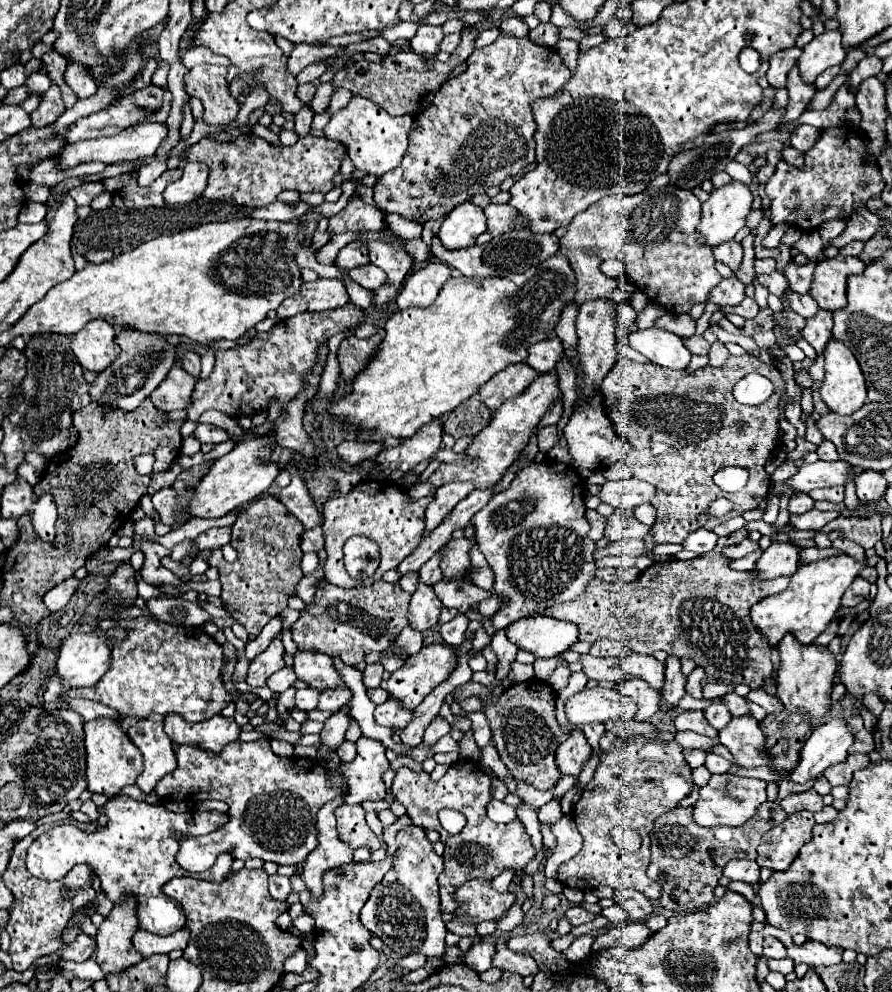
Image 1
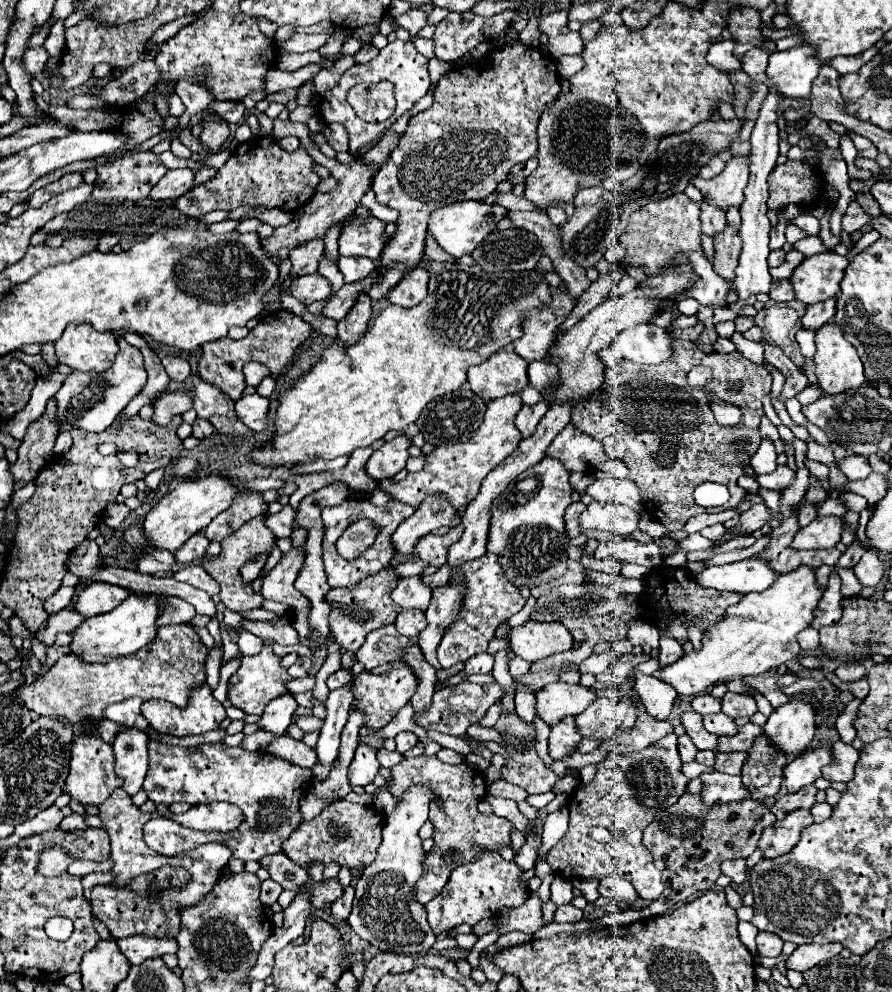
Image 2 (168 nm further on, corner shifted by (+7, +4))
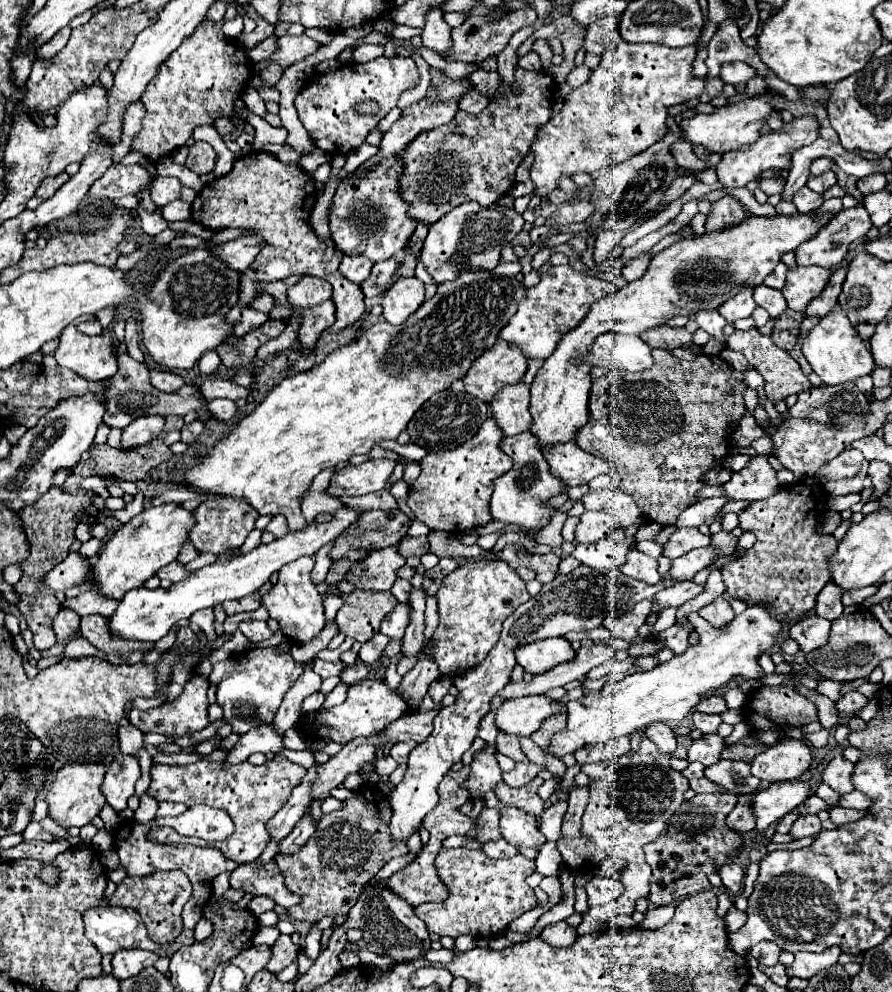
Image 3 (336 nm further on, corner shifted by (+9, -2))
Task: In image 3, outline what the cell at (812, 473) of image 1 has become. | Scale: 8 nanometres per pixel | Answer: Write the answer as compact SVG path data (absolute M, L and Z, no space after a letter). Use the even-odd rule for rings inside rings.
M755 454L741 472L735 472L731 480L723 484L723 496L729 500L749 500L749 502L763 500L763 498L773 496L777 490L779 490L779 484L775 478L775 470L769 466L765 454Z

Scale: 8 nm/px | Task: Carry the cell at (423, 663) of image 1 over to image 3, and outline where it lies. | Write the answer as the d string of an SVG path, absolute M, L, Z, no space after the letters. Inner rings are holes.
M363 680L359 684L349 686L347 692L347 700L339 706L327 708L327 710L315 710L309 714L303 714L299 720L299 728L301 732L307 736L307 732L317 730L321 726L329 728L329 738L335 742L351 742L353 738L359 736L373 736L379 734L381 730L385 730L385 726L389 726L391 722L395 722L397 718L401 718L401 714L405 714L407 704L395 694L395 690L391 690L383 680Z

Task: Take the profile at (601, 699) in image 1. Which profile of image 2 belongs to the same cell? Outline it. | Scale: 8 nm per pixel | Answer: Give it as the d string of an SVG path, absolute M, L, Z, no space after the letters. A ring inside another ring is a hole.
M553 682L537 692L537 714L547 724L555 726L567 716L579 716L595 700L597 694L593 688L585 688L581 684Z

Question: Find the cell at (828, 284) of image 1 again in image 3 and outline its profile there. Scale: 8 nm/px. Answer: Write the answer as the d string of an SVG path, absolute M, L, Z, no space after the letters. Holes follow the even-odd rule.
M795 266L787 272L787 282L783 288L783 296L787 300L789 310L805 312L809 302L821 294L821 290L829 284L831 270L821 266Z

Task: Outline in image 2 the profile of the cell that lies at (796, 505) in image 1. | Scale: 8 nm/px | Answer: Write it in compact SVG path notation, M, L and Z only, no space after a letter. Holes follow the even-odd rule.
M761 502L761 504L755 504L755 506L751 506L747 512L741 514L737 528L745 530L745 532L753 532L753 530L757 530L757 528L767 526L769 520L773 520L773 514L771 514L771 510L767 508L767 504Z

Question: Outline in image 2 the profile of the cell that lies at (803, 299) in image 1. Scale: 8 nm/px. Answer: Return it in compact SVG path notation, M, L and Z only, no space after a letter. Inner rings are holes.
M789 280L773 282L773 284L771 284L771 290L769 290L769 298L771 298L773 302L779 302L779 304L785 304L785 302L795 300L795 292L793 292L793 288L791 288L791 282L789 282Z

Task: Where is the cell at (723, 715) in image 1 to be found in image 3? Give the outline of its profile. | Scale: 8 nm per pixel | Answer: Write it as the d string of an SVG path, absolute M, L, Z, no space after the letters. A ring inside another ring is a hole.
M711 694L711 696L703 698L703 700L695 706L695 710L707 712L707 714L721 714L721 712L727 710L727 704L725 704L725 698L723 698L723 696Z

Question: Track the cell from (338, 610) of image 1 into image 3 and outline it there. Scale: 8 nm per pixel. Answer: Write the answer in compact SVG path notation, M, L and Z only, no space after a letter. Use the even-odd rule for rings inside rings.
M353 590L343 608L337 612L339 630L357 642L367 642L379 632L381 620L395 610L399 602L391 592L367 592Z

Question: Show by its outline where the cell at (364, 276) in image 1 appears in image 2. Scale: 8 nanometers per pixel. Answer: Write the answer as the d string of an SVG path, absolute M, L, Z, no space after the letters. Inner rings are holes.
M339 258L339 270L345 276L345 282L363 280L371 270L375 270L375 262L369 258Z

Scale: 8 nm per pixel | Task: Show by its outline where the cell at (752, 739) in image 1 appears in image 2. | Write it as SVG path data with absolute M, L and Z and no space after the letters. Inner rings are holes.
M723 712L719 714L709 714L709 716L703 716L703 724L705 728L711 732L711 734L717 734L717 736L733 736L737 734L737 724L733 718L725 716Z

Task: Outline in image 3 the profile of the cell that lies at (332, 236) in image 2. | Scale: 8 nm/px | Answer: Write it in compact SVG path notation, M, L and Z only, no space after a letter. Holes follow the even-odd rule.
M265 144L263 150L267 154L273 154L281 162L287 162L287 164L297 164L297 158L299 158L287 144Z

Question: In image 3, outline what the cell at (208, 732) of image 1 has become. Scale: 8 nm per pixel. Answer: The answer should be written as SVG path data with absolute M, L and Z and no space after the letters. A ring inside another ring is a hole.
M193 674L193 678L189 678L189 682L185 684L185 690L181 692L181 696L177 696L175 700L167 702L165 706L161 706L161 710L131 710L127 714L127 720L137 726L141 732L157 732L157 734L177 734L177 736L185 736L185 734L193 734L201 728L205 728L209 724L207 718L207 690L209 690L209 682L205 676L201 674Z

